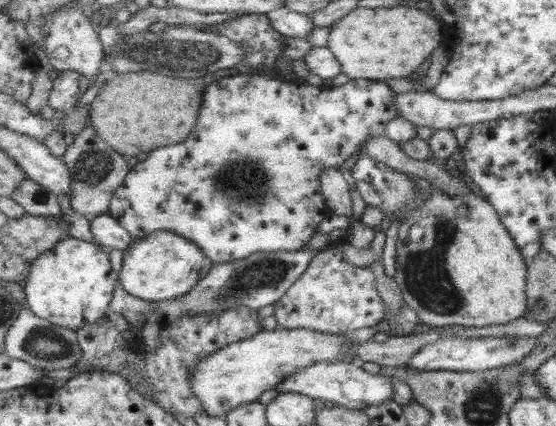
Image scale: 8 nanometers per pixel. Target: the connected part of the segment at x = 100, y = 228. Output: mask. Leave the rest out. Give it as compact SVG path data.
M109 213L92 219L92 232L108 250L121 249L121 251L125 251L134 240L129 230L125 229Z

